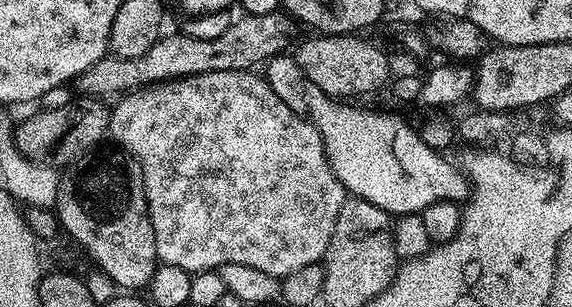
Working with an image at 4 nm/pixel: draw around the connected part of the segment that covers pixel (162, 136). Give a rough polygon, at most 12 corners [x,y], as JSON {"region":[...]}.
{"region":[[251,70],[136,88],[162,263],[282,278],[349,193]]}

